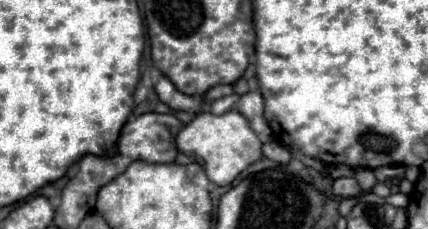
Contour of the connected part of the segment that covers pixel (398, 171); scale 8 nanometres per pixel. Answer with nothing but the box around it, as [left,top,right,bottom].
[374,166,404,182]

